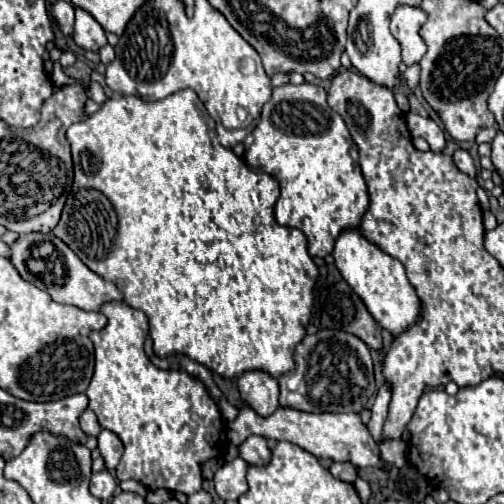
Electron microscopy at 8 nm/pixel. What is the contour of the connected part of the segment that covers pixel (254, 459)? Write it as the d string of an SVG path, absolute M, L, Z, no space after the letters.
M257 435L247 437L245 443L241 443L239 453L249 465L261 467L261 465L267 465L271 461L271 449L267 447L265 437L257 437Z

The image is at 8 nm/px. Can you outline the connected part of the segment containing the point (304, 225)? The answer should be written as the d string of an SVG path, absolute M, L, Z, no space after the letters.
M287 83L273 89L273 97L263 105L261 121L253 133L243 141L245 163L251 169L261 169L273 175L281 185L281 195L275 203L275 219L279 225L297 227L305 233L311 257L327 257L333 251L335 239L347 231L357 229L361 217L369 207L367 185L359 167L359 149L351 139L351 133L341 115L329 107L327 93L319 85Z

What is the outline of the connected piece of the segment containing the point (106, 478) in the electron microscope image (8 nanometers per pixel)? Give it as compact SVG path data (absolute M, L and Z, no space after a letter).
M103 469L103 471L91 475L91 493L97 499L111 499L115 493L115 487L117 487L115 477L109 471Z

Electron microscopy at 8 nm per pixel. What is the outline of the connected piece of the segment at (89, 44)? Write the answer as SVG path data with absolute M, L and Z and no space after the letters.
M75 9L75 29L73 29L73 39L79 47L85 51L99 51L103 45L107 45L107 33L103 27L83 9Z

